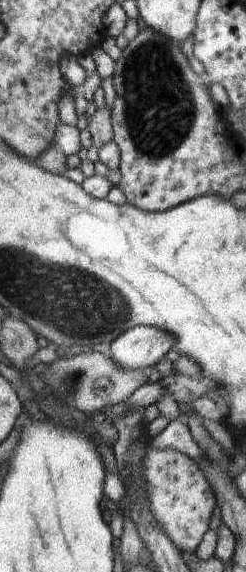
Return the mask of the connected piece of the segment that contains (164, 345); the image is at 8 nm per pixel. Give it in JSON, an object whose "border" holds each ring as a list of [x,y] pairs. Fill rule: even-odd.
{"border":[[[132,327],[110,343],[110,361],[124,371],[148,371],[174,348],[176,337],[158,327]]]}

